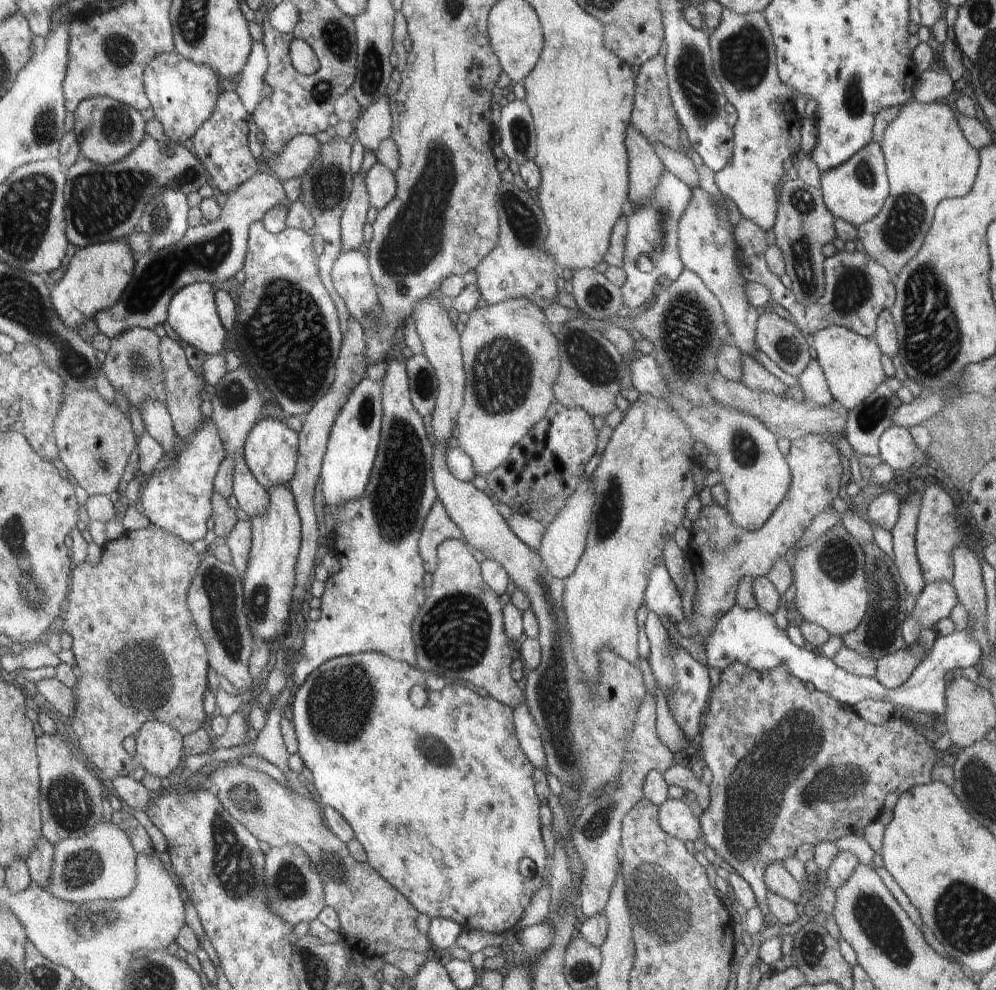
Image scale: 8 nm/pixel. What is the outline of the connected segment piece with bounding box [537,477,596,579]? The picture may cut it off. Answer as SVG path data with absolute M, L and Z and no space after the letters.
M581 478L578 488L574 490L572 496L568 496L566 504L562 506L562 510L556 514L556 518L552 520L550 526L545 526L544 538L540 542L540 548L537 552L544 562L544 566L548 568L548 572L556 578L565 579L574 574L578 561L584 554L586 548L586 535L588 534L589 522L592 518L592 506L596 502L595 492L590 490L591 479Z

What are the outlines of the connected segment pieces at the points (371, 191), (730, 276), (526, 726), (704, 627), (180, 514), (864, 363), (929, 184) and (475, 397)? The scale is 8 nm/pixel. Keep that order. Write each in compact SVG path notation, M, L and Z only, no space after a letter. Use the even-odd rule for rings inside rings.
M376 162L368 170L367 177L365 178L367 186L367 193L369 196L369 203L374 206L376 210L380 210L388 206L389 202L394 200L396 196L396 178L384 164Z
M694 187L690 204L678 224L678 256L685 268L697 274L710 292L718 298L726 318L726 326L734 338L735 345L742 353L754 354L756 352L754 346L757 346L755 336L759 315L756 308L746 300L746 292L744 292L746 278L738 272L733 229L724 198L717 202L701 187Z
M525 702L513 708L513 723L520 748L532 763L533 768L545 768L546 754L540 729L536 726L532 716L530 716L528 705Z
M810 434L791 442L788 454L784 456L792 474L790 490L760 530L748 531L736 526L720 505L702 507L698 518L692 521L691 537L686 549L691 563L691 580L695 581L696 589L690 628L688 620L684 618L680 619L680 624L676 624L684 638L698 636L706 644L720 615L736 605L735 594L740 580L744 577L767 577L772 564L780 556L786 556L792 546L796 546L816 516L834 510L832 502L842 495L839 489L843 465L838 451L824 438ZM716 566L722 570L732 570L734 576L716 576Z
M209 419L190 438L190 442L181 445L176 454L164 460L162 466L143 483L138 493L144 508L143 513L149 518L149 522L184 542L192 544L203 540L209 531L206 522L213 511L211 498L214 493L214 477L225 458L226 448L220 440L218 428Z
M832 325L809 336L809 341L813 355L822 367L833 400L840 402L848 411L868 398L887 378L881 362L883 352L873 337L865 337L848 328Z
M913 100L902 105L898 116L886 127L880 148L884 153L889 195L880 212L872 220L857 227L857 234L862 248L875 258L878 264L896 276L922 248L938 204L947 198L963 197L972 190L979 169L979 156L978 151L964 138L956 114L948 101L922 104Z
M510 298L506 302L500 302L493 305L486 305L484 307L476 307L468 318L465 324L465 330L460 335L460 346L462 350L464 372L466 372L466 384L464 384L464 404L460 408L458 413L458 438L454 438L454 445L457 445L466 454L469 454L474 462L474 470L478 476L484 477L489 472L492 472L495 468L498 468L508 456L512 446L514 446L520 438L524 438L532 426L536 426L542 418L544 418L544 412L548 410L548 406L555 401L554 382L558 378L558 372L560 372L560 360L558 356L558 340L556 340L554 334L548 326L549 321L546 318L546 314L542 312L539 306L536 306L532 300L528 298Z

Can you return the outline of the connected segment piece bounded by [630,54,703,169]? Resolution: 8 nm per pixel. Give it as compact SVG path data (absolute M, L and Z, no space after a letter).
M657 54L648 62L644 62L640 67L638 76L635 78L635 84L634 104L630 118L632 126L638 132L642 132L644 138L651 145L654 142L661 142L664 146L686 154L694 162L696 169L702 166L703 160L700 158L700 155L696 151L684 147L680 140L680 123L669 95L665 55Z

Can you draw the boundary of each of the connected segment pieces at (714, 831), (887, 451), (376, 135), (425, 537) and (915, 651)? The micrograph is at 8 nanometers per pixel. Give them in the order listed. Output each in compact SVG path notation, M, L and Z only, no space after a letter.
M736 660L720 673L720 684L712 689L712 694L710 694L710 702L703 715L700 736L693 752L695 757L701 759L704 765L710 768L713 778L712 783L709 784L709 806L699 818L700 826L702 826L704 844L714 850L718 859L730 864L752 888L756 897L756 905L764 914L764 923L768 926L769 932L776 932L776 929L773 928L776 920L766 906L766 896L770 890L764 882L764 871L770 862L784 862L794 857L801 844L811 844L814 847L820 842L836 844L838 839L850 834L865 838L866 826L879 818L879 812L884 807L884 800L889 793L896 792L901 795L913 786L927 785L932 781L932 768L940 762L940 752L935 749L934 742L928 741L924 735L931 726L920 726L907 720L901 716L901 712L902 710L892 712L884 724L874 726L874 724L866 722L864 718L860 718L852 707L834 700L829 694L820 691L809 692L805 687L805 682L788 673L784 666L758 672L751 666L746 666Z
M892 426L878 440L880 458L893 470L908 470L918 449L907 428Z
M384 93L382 100L363 109L355 122L354 139L364 147L364 152L375 153L380 142L392 134L392 118L389 112L389 96Z
M440 499L432 505L422 528L422 536L418 543L418 554L424 562L424 570L434 574L438 568L437 548L441 542L448 539L464 540L462 531L448 516L446 508Z
M918 643L908 645L908 648L879 658L875 678L886 688L898 688L910 678L916 666L926 657L923 646Z

